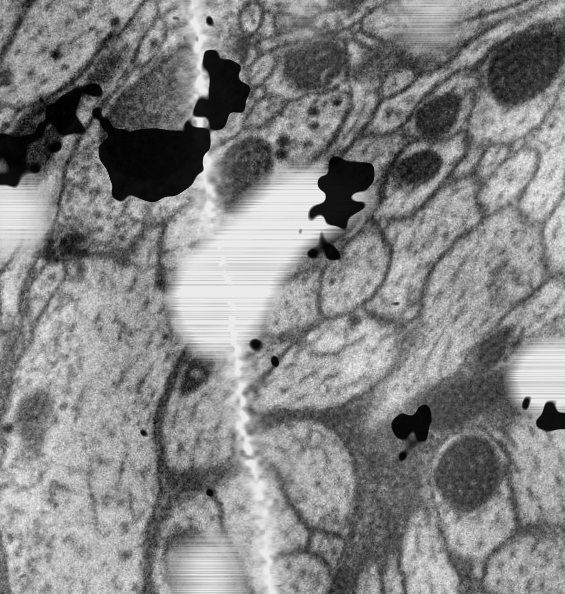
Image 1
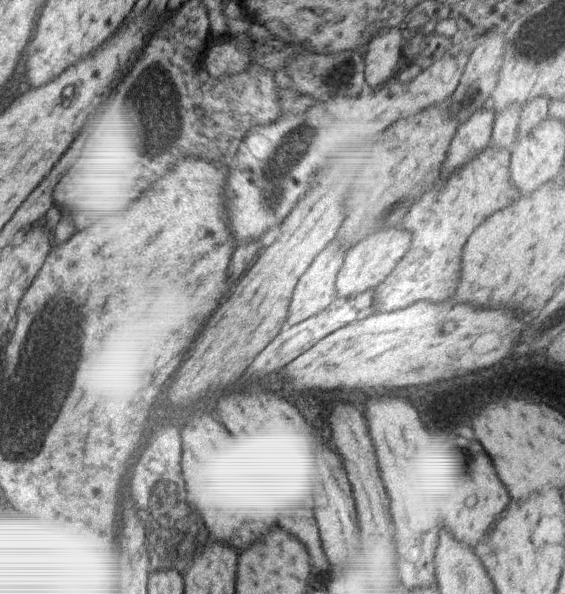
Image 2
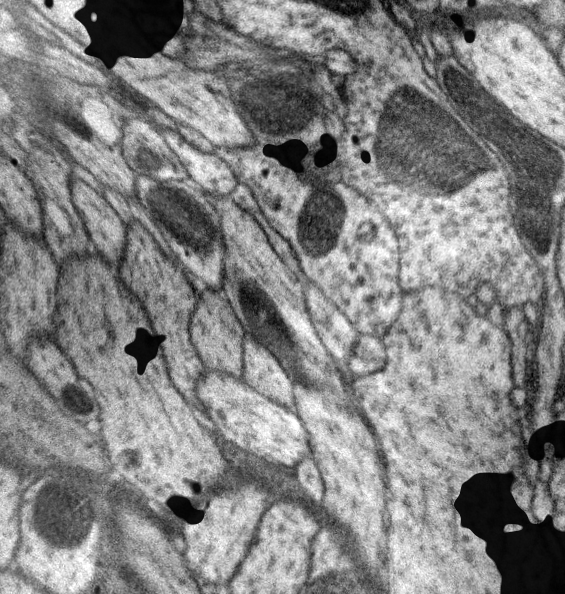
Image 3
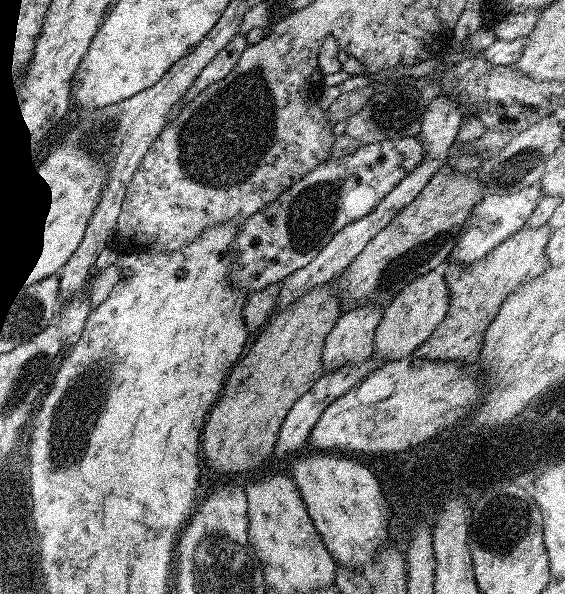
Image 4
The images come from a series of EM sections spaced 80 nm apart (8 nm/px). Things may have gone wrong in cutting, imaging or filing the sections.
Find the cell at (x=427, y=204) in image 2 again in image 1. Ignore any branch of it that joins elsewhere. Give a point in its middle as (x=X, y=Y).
(x=417, y=242)

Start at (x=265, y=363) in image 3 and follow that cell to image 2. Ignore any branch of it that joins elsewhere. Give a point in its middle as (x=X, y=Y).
(x=315, y=291)

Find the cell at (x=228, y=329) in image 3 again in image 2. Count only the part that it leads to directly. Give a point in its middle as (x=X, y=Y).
(x=368, y=263)

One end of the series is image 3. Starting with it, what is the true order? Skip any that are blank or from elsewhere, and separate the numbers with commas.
3, 1, 4, 2

